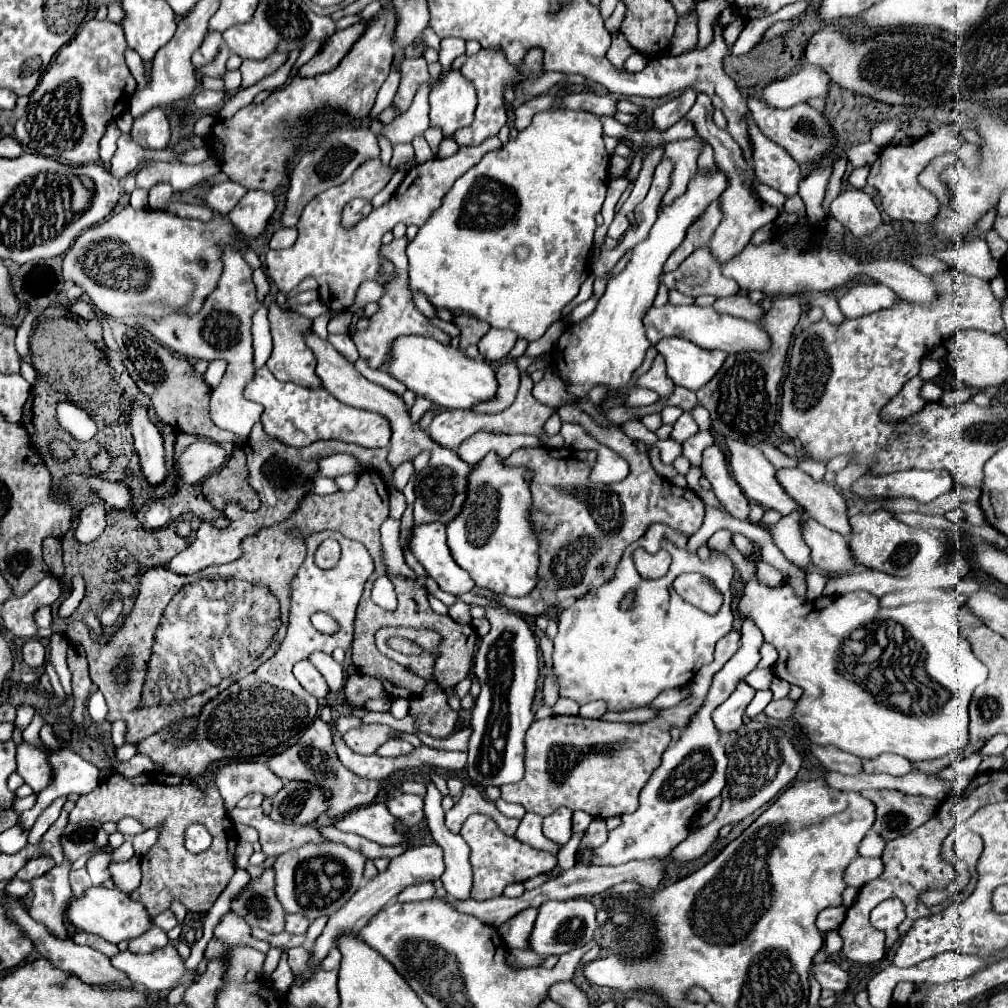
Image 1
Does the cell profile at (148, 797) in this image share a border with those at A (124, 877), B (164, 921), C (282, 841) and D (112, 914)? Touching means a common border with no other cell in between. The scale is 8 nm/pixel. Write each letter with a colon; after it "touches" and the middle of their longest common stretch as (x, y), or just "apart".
A: touches (140, 876)
B: touches (159, 913)
C: touches (230, 819)
D: touches (141, 904)

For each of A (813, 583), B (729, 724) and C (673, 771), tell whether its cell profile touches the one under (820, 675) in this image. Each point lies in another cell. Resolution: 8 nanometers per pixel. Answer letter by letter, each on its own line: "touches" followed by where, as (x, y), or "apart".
A: touches (812, 600)
B: apart
C: touches (756, 627)

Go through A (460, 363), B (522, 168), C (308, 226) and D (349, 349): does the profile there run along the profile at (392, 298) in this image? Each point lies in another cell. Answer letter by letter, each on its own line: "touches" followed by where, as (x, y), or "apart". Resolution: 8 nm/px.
A: touches (411, 334)
B: touches (408, 268)
C: touches (388, 261)
D: touches (355, 346)

